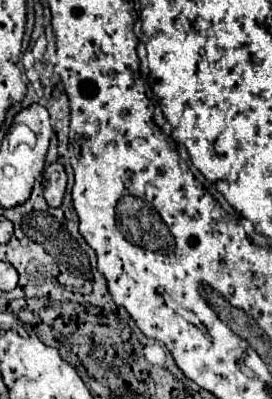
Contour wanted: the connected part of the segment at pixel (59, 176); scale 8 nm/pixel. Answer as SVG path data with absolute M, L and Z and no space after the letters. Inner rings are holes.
M53 162L43 172L43 188L45 188L45 200L49 206L61 206L63 194L67 188L67 174L63 164Z

